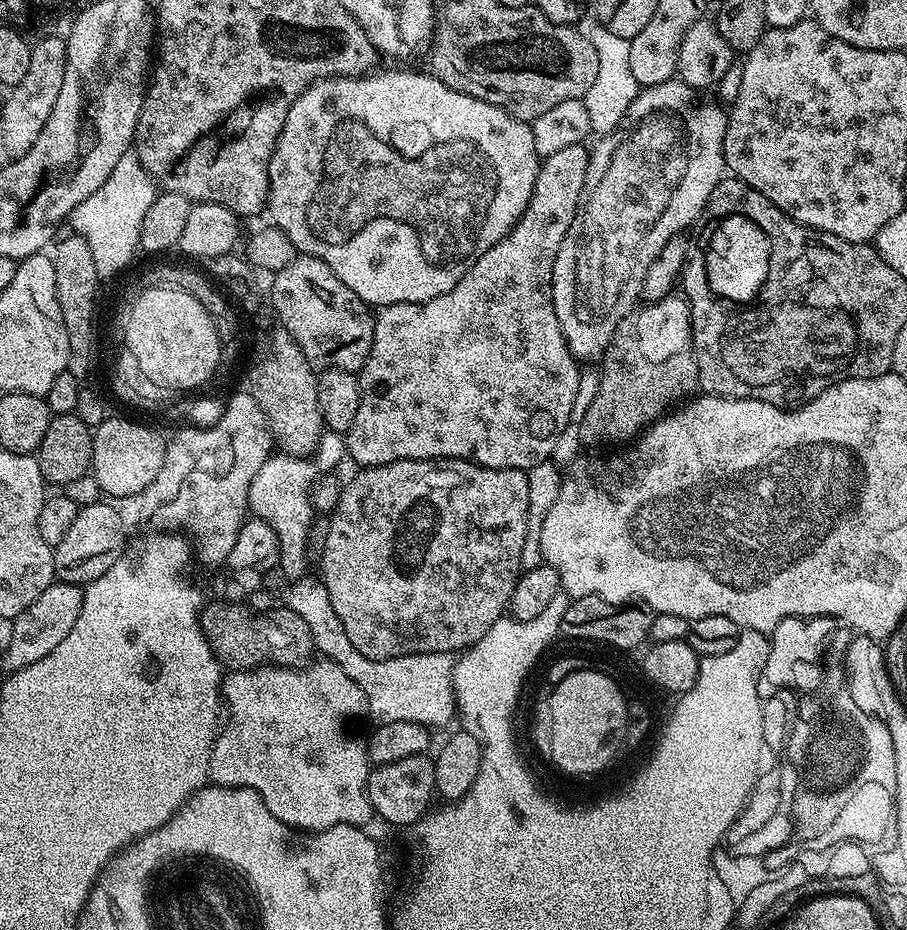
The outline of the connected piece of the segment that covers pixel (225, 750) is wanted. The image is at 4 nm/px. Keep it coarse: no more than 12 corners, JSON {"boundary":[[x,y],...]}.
{"boundary":[[344,664],[223,677],[211,783],[290,828],[367,825]]}

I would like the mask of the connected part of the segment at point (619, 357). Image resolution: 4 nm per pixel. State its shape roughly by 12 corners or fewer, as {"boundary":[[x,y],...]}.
{"boundary":[[683,295],[622,318],[588,444],[631,441],[697,391]]}

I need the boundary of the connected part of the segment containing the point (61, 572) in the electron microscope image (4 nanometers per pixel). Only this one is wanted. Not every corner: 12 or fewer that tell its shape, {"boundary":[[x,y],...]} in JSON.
{"boundary":[[107,502],[77,511],[52,553],[55,579],[87,586],[125,559]]}

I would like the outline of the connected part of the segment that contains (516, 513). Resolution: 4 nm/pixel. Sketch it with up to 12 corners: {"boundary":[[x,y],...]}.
{"boundary":[[360,468],[320,556],[366,658],[505,615],[527,471]]}

